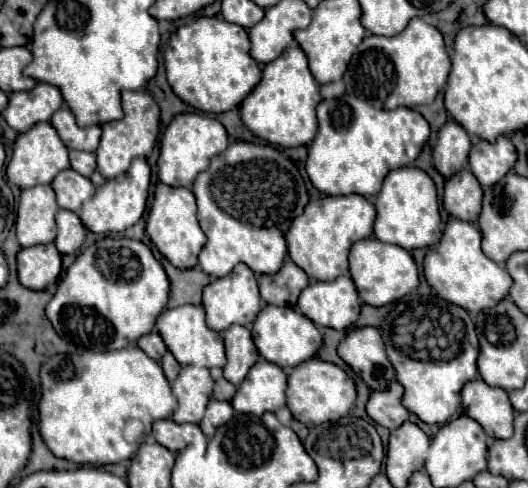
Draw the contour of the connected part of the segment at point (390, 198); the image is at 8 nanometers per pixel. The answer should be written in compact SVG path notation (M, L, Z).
M401 167L391 171L375 197L375 209L375 235L383 243L395 243L407 251L413 251L417 247L435 245L441 239L441 215L435 183L419 167Z

